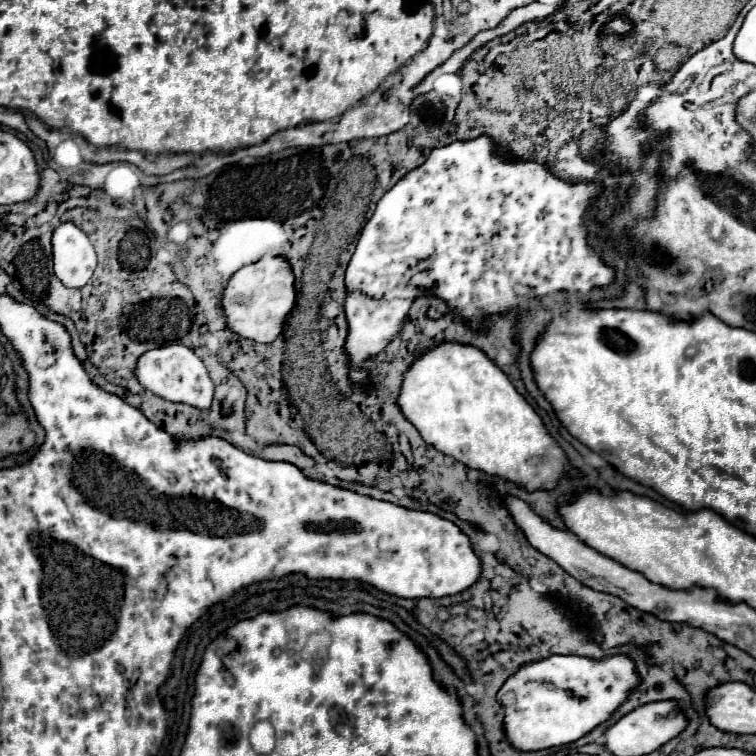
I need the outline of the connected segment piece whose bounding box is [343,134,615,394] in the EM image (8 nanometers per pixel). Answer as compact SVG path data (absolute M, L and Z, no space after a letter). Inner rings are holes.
M485 134L433 148L421 166L409 170L377 202L349 260L345 272L347 296L343 310L347 318L347 338L343 354L347 356L351 386L365 394L375 390L369 382L371 370L363 364L395 340L407 314L405 302L413 302L423 296L423 292L441 298L469 330L485 330L491 316L503 316L527 298L549 296L557 290L587 294L593 288L607 288L615 278L613 266L605 264L591 248L585 228L585 214L601 194L603 184L563 180L551 174L541 162L499 154L495 140ZM423 260L427 260L429 266L419 270L417 262Z

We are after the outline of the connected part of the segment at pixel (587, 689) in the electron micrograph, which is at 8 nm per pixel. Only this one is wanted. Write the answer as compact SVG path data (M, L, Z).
M623 654L605 660L583 656L549 656L519 666L499 688L503 704L503 732L513 748L521 752L543 750L579 740L617 710L639 684L633 660Z

